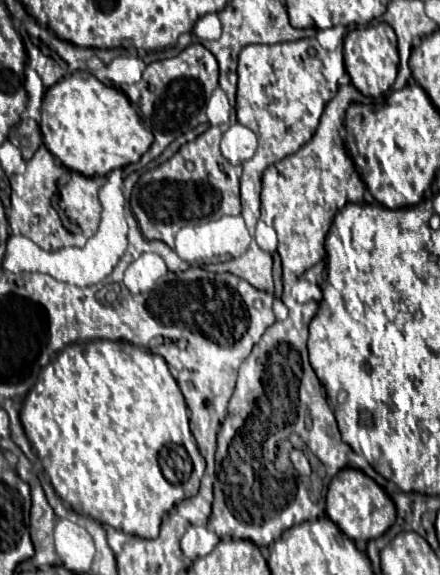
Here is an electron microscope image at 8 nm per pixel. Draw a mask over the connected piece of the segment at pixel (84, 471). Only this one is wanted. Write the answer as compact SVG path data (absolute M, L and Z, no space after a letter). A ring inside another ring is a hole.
M95 339L89 343L73 343L39 373L19 415L25 435L37 451L55 493L79 515L143 539L157 539L163 515L177 501L197 493L205 461L197 445L191 443L185 399L161 355L143 351L127 341ZM161 467L165 471L179 469L183 481L167 481Z

